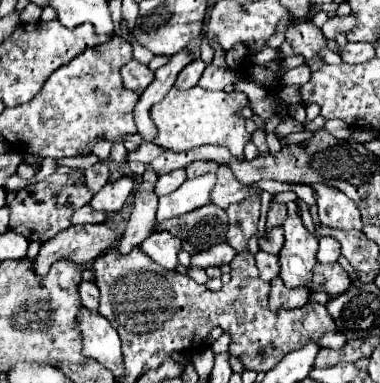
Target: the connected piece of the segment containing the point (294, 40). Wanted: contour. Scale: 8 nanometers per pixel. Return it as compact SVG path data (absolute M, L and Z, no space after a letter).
M294 18L292 26L288 28L286 40L292 46L294 54L302 56L312 72L324 64L320 58L320 50L326 48L326 38L324 38L322 30L316 28L310 20Z

